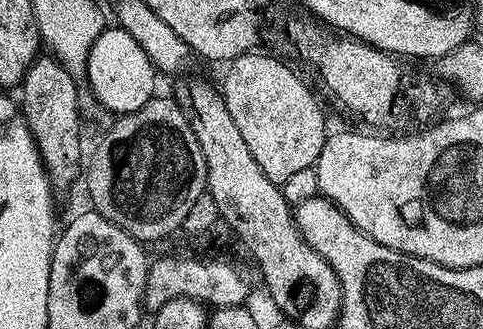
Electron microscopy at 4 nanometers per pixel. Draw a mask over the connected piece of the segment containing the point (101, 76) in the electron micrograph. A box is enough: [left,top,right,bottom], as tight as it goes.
[84,25,159,116]

